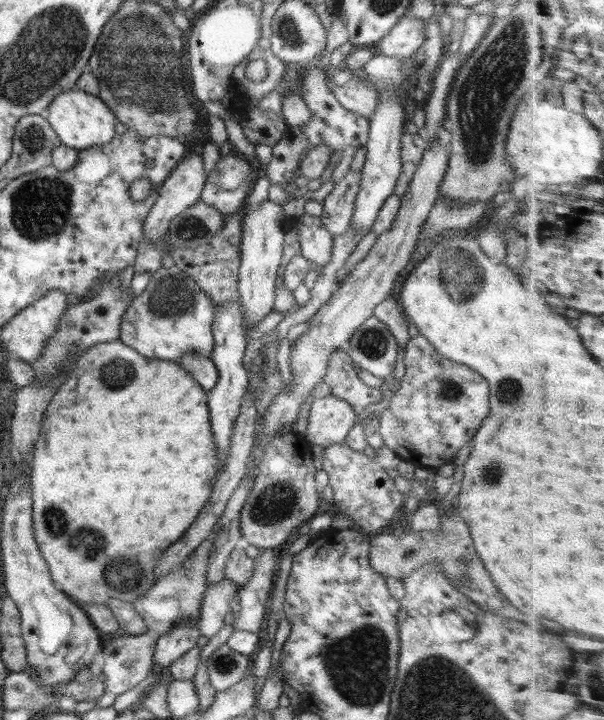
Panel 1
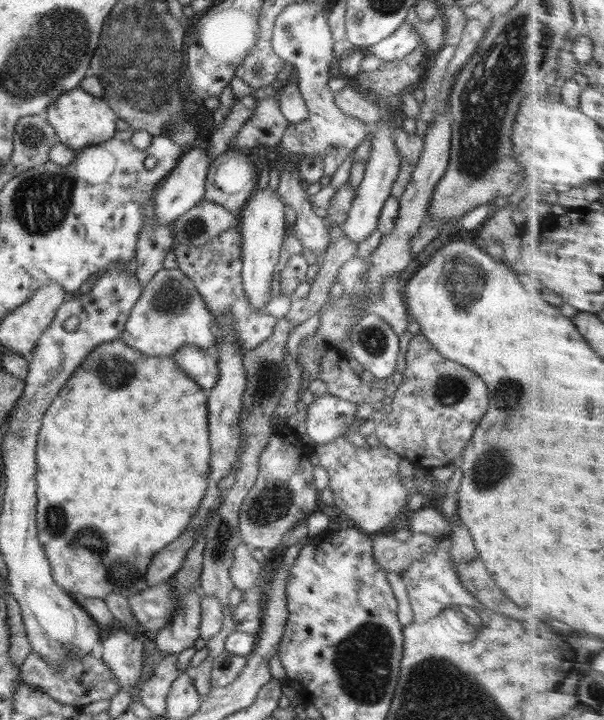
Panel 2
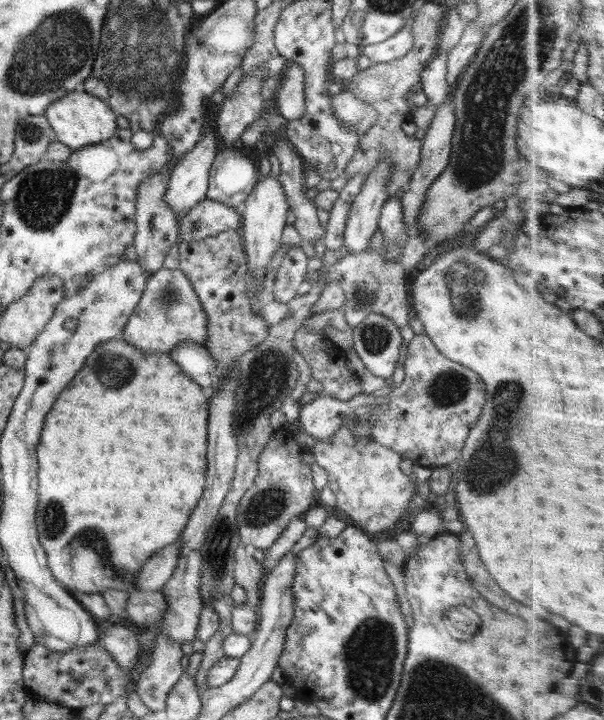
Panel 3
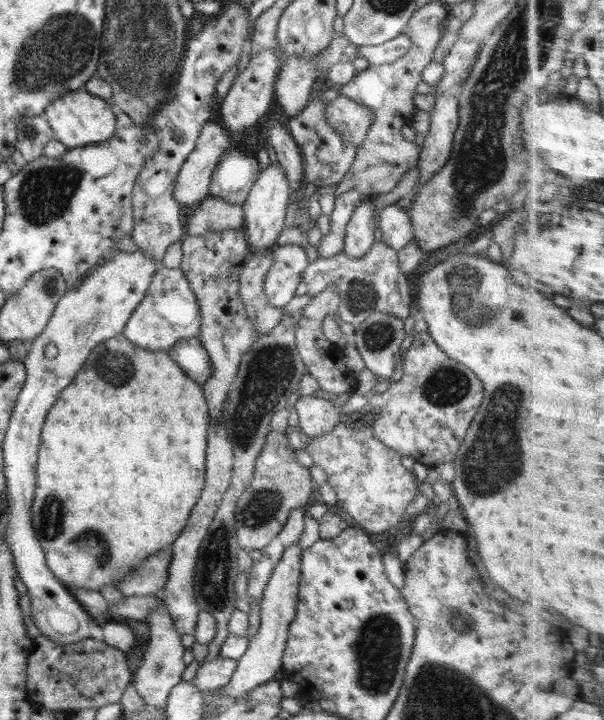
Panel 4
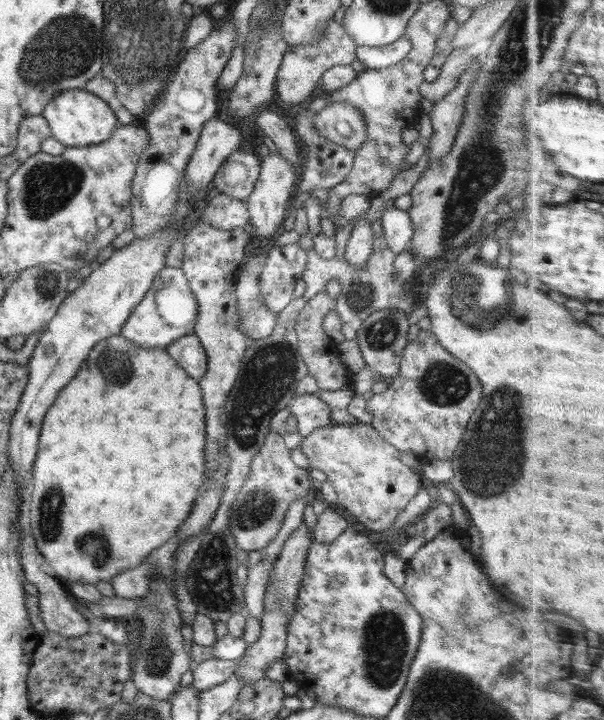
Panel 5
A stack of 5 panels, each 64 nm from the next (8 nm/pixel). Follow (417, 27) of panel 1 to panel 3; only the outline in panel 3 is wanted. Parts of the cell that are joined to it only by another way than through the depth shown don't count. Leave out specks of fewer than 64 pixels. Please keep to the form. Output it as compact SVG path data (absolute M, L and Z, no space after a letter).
M411 26L402 27L389 39L378 44L369 44L361 47L361 54L376 63L392 62L402 58L415 43L415 38Z

